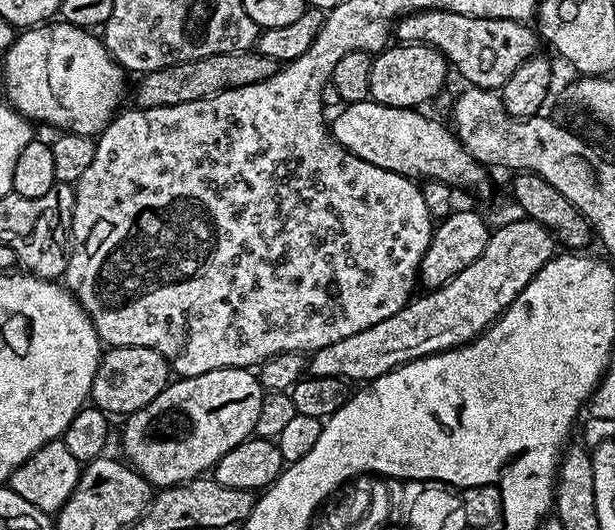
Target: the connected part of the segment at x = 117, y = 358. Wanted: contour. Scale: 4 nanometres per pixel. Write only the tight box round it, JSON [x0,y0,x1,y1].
[89,346,171,416]

